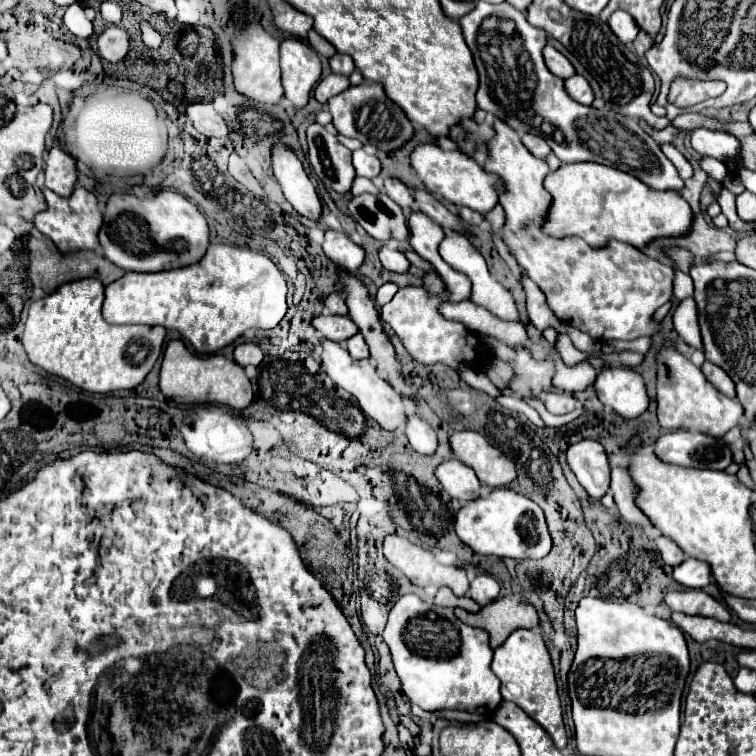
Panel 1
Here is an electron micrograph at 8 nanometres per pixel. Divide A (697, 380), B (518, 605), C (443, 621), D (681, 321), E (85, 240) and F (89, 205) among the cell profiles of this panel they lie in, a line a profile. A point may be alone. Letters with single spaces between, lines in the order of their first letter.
A
B
C
D
E F

